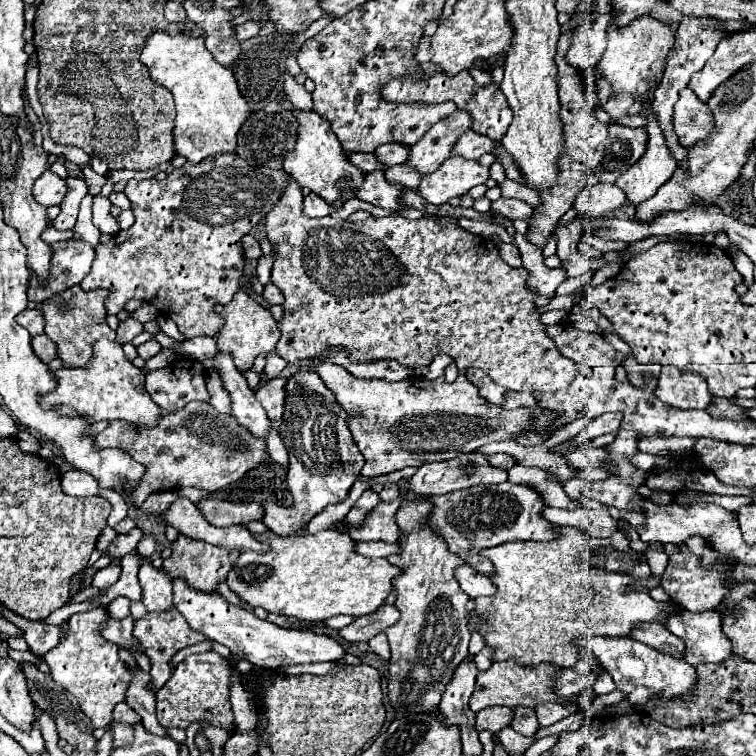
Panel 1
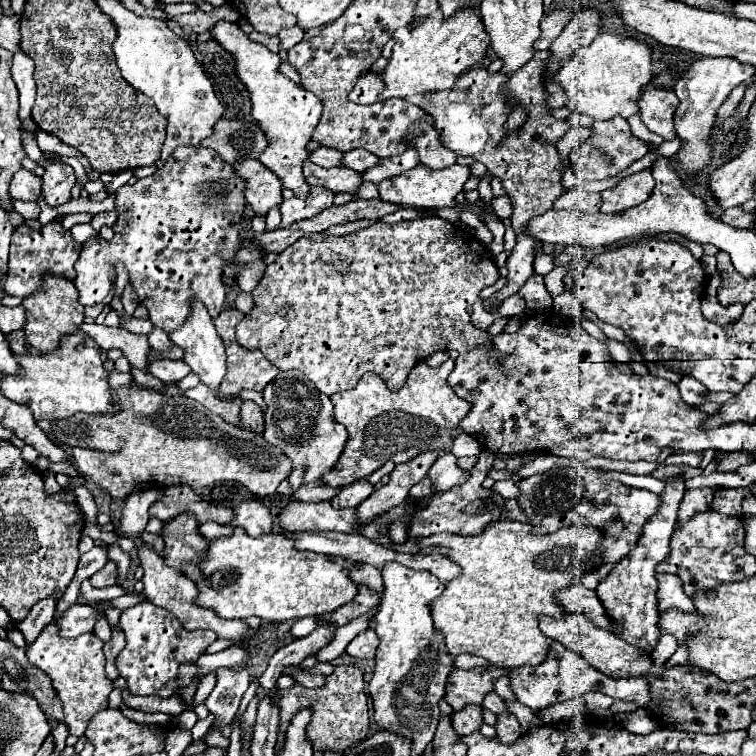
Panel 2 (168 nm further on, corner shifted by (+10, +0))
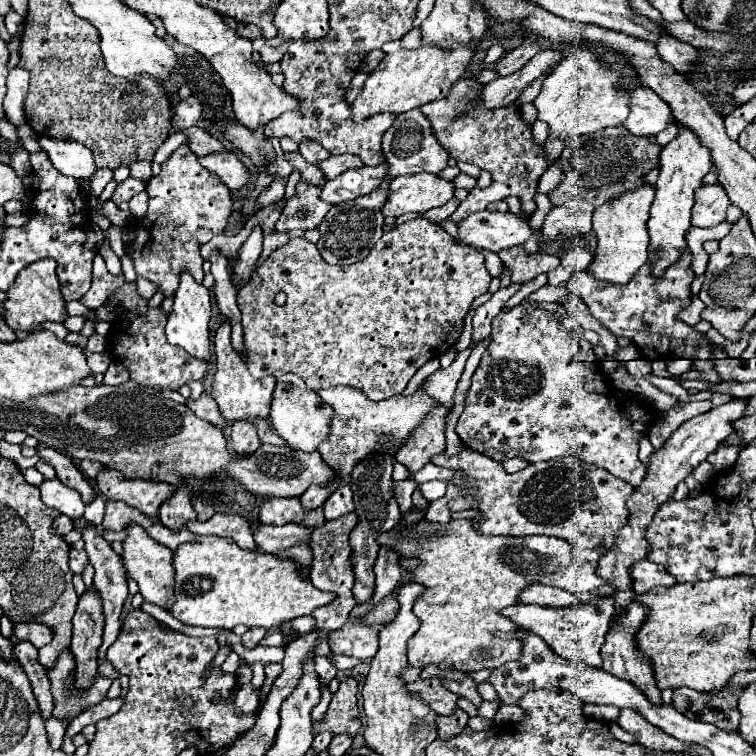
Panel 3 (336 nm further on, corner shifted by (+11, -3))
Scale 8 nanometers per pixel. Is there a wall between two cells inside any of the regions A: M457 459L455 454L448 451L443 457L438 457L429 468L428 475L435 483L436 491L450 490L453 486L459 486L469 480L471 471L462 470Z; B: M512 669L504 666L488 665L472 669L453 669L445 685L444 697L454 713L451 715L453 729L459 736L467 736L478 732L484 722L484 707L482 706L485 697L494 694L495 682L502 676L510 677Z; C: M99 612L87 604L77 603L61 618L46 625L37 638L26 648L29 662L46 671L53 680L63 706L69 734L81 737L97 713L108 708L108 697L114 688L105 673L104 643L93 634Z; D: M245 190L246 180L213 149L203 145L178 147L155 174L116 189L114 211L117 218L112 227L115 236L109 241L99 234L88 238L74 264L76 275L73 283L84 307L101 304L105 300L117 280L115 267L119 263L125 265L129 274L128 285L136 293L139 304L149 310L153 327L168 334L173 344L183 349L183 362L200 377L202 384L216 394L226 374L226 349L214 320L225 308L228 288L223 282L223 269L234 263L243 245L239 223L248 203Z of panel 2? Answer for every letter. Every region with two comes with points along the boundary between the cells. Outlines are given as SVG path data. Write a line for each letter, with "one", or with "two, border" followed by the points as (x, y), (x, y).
A: one
B: two, border (481, 705), (467, 704), (462, 709), (454, 711)
C: two, border (55, 621), (59, 627), (59, 632), (64, 637), (71, 638), (81, 633), (91, 633)
D: two, border (213, 320), (207, 310), (196, 301), (184, 323), (169, 335)

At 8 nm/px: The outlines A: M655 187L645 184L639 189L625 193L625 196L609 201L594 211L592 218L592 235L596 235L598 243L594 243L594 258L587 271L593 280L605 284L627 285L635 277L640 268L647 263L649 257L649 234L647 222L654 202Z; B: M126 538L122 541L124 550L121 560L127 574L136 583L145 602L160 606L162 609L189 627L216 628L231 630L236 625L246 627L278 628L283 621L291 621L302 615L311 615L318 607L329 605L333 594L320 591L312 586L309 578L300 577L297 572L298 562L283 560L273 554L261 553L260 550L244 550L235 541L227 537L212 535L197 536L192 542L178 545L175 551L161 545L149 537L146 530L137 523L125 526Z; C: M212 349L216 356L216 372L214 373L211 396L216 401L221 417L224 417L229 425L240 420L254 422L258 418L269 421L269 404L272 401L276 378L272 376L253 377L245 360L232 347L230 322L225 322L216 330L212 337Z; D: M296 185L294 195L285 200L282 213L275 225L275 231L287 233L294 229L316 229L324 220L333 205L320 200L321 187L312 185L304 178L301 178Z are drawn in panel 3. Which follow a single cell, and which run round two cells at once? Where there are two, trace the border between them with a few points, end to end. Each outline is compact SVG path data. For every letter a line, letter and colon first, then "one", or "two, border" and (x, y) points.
A: one
B: two, border (173, 551), (171, 559), (172, 579), (174, 581), (172, 586), (173, 597), (168, 609)
C: one
D: one

